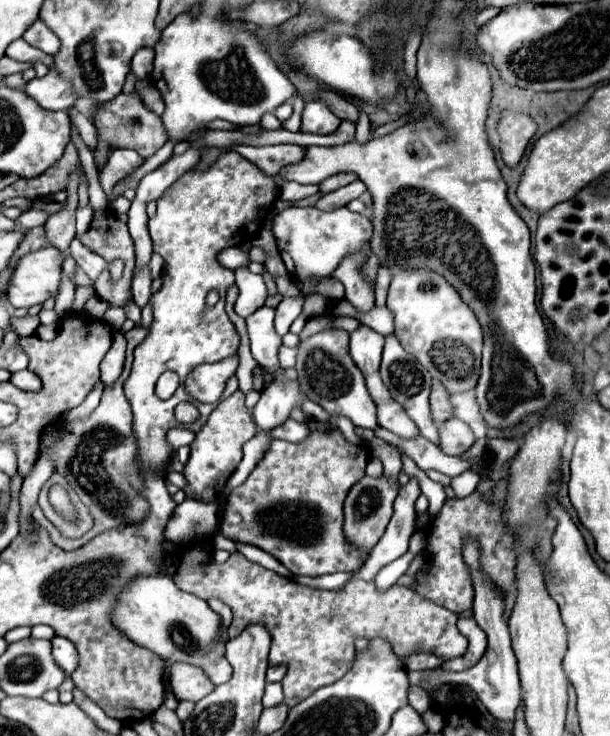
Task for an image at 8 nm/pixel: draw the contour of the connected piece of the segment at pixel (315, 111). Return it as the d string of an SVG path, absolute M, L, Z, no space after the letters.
M313 100L305 104L301 132L313 132L313 134L331 134L337 130L341 120L323 104L321 100Z

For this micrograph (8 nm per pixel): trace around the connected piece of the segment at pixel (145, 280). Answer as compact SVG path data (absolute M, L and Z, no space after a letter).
M141 268L133 278L131 290L133 290L133 300L139 308L143 308L151 298L151 282L153 282L153 278L149 274L149 268Z

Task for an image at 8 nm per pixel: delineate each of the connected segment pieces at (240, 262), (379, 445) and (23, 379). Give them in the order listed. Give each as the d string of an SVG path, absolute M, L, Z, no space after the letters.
M225 248L217 254L217 260L221 266L229 268L229 270L235 270L239 266L245 266L249 264L249 256L245 256L239 248Z
M375 438L371 442L371 452L373 452L375 458L381 460L381 464L385 468L385 474L391 476L391 480L397 480L399 472L401 472L401 456L397 454L397 450L393 450L389 444Z
M29 370L15 372L15 374L11 376L11 382L13 382L17 388L21 388L21 390L39 390L39 388L41 388L39 376L35 376L35 374L29 372Z

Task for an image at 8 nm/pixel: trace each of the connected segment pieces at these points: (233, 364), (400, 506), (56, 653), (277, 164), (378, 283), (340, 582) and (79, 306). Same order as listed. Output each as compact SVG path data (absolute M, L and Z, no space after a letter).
M239 356L225 358L224 364L199 364L185 380L187 392L199 402L217 402L227 380L237 372Z
M411 478L405 486L399 488L399 494L395 498L395 512L393 518L385 530L385 534L381 536L381 540L377 542L377 546L373 548L371 556L367 558L365 566L359 570L359 574L355 578L361 580L373 580L375 574L389 562L401 558L407 548L409 548L409 538L415 530L415 500L419 498L421 488L419 488L419 480Z
M55 636L53 640L53 658L59 664L59 668L63 668L65 676L71 676L71 672L75 672L75 668L79 666L79 654L77 648L61 636Z
M243 144L243 146L231 146L229 150L239 152L269 176L277 176L279 168L291 162L299 162L305 156L305 146L297 146L297 144L277 144L277 146L261 146L261 148Z
M379 262L379 272L377 272L377 280L375 280L375 300L377 300L377 304L385 304L391 276L393 276L393 270Z
M337 572L337 574L327 574L327 576L302 577L296 576L294 580L309 588L319 588L319 590L343 590L345 584L355 576L355 572Z
M77 286L77 290L75 290L75 302L73 302L71 312L79 314L79 312L83 310L85 302L87 302L89 298L93 298L93 296L95 296L95 290L93 290L91 286Z

